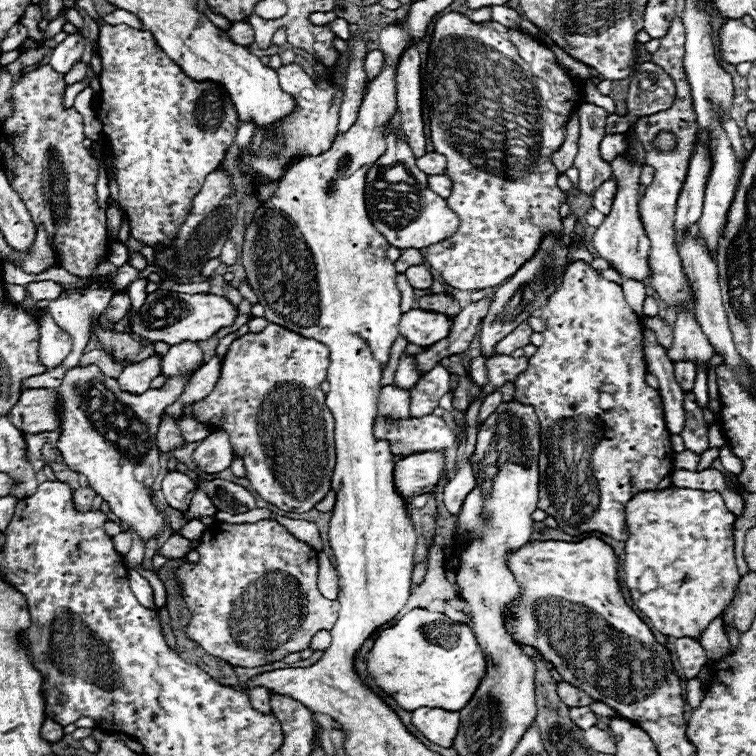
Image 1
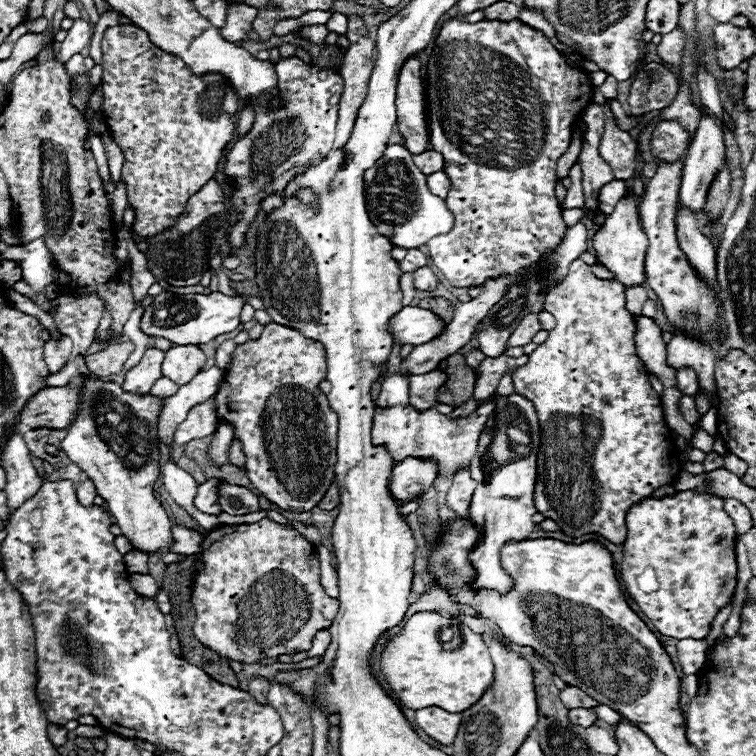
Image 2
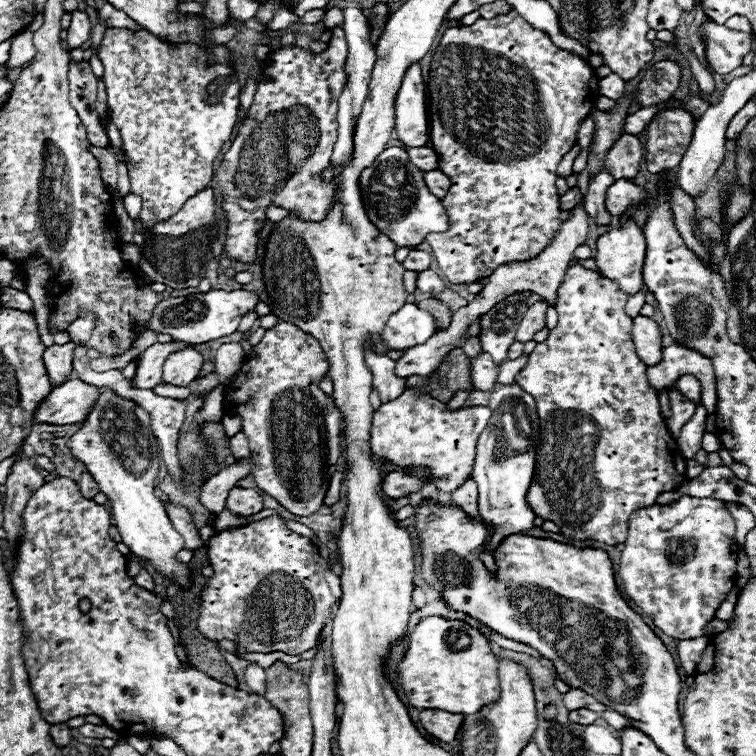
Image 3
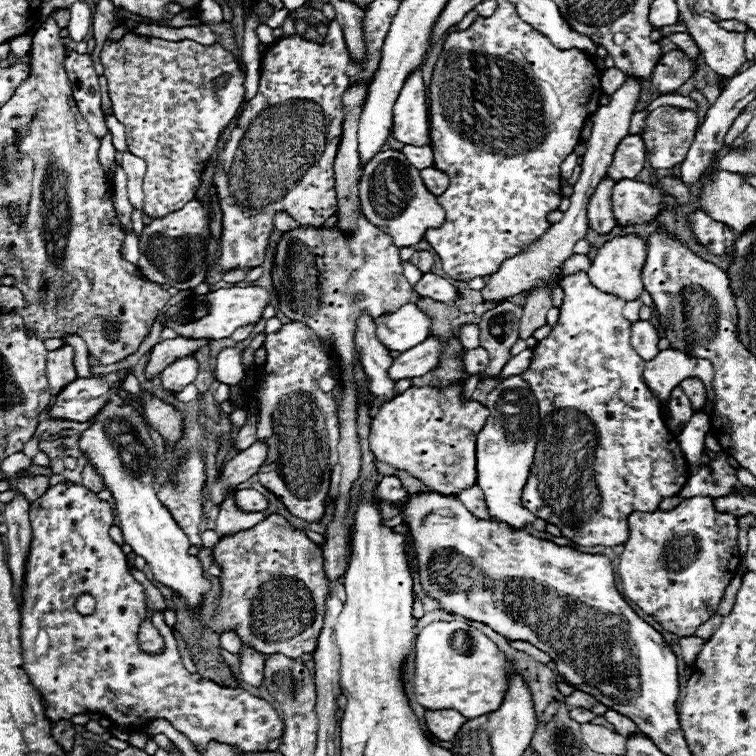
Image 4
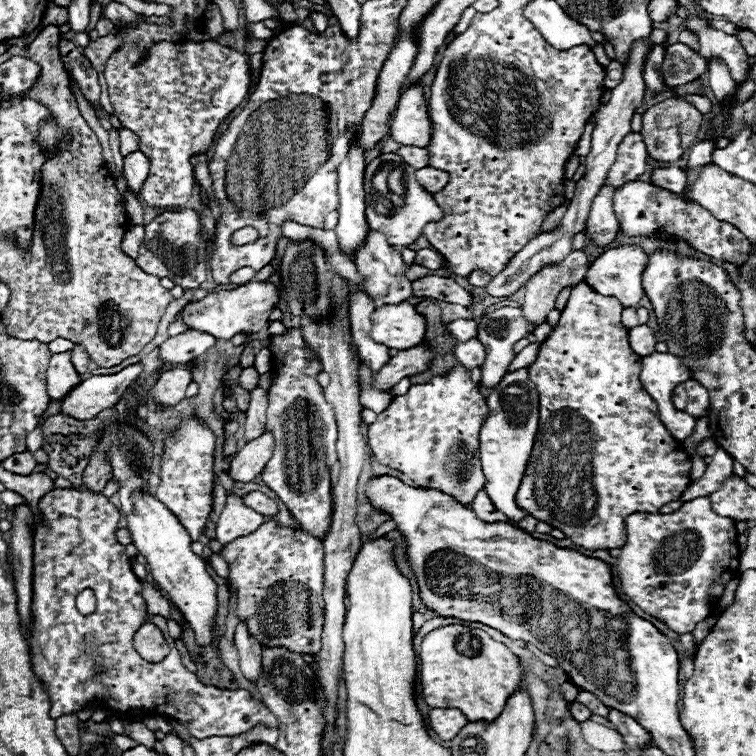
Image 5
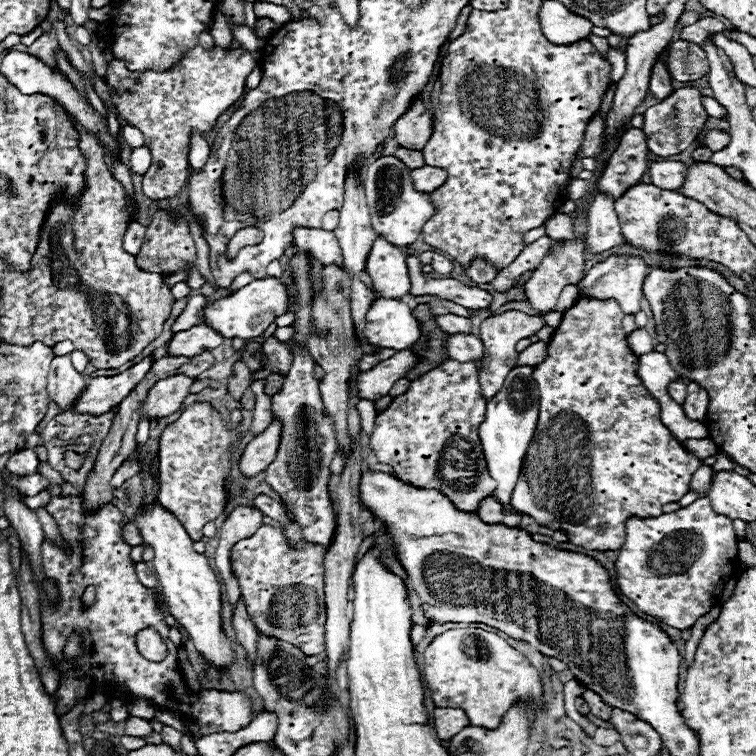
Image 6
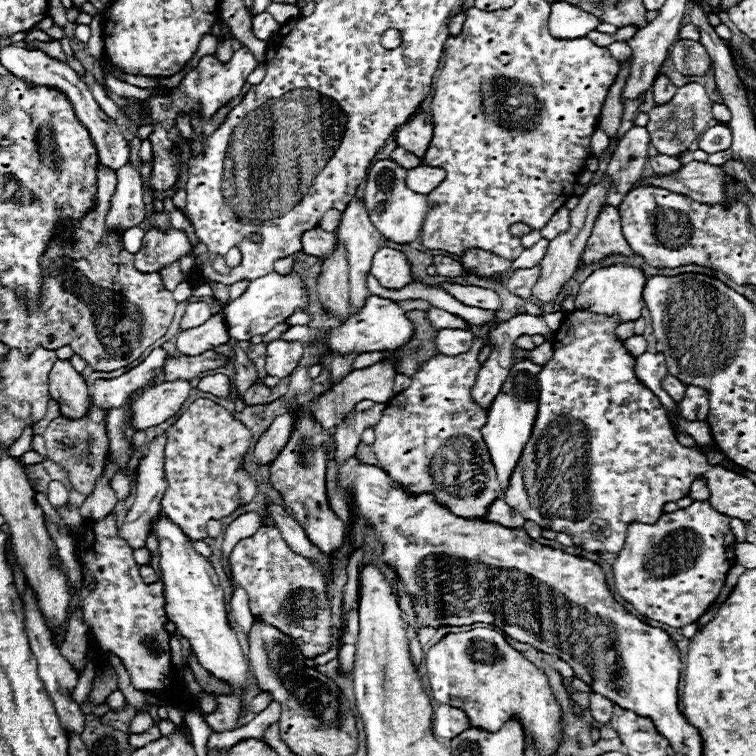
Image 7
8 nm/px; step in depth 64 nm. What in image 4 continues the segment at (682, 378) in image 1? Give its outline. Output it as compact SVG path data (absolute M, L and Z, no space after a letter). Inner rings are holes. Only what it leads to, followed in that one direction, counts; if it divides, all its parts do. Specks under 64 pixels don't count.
M686 378L680 382L680 388L684 390L684 394L688 396L690 404L694 410L700 410L704 408L704 402L706 402L706 390L704 390L704 384L696 378Z

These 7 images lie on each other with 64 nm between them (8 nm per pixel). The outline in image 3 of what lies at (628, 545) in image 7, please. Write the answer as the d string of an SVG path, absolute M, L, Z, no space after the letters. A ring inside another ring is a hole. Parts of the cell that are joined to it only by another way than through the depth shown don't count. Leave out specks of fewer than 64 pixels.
M680 496L672 504L654 504L634 510L628 520L628 538L618 568L624 592L664 634L678 640L704 636L704 626L714 620L716 610L734 588L738 564L738 542L734 540L734 530L734 518L724 508L724 502L714 498Z

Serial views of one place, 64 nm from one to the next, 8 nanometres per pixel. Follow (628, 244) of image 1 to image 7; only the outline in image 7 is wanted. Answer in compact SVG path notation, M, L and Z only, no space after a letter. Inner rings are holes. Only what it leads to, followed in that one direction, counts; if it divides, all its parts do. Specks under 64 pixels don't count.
M614 264L594 270L582 284L576 296L576 308L592 308L594 312L608 312L618 314L622 322L638 320L642 310L642 288L646 284L646 274L628 264Z

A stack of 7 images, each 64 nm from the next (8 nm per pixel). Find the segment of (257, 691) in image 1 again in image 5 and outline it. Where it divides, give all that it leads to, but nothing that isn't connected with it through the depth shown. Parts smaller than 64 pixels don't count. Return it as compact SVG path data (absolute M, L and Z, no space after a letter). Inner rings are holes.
M244 622L238 624L236 628L236 648L240 652L240 670L242 674L256 682L260 678L260 672L262 672L262 648L256 640L252 640L246 632L246 626Z

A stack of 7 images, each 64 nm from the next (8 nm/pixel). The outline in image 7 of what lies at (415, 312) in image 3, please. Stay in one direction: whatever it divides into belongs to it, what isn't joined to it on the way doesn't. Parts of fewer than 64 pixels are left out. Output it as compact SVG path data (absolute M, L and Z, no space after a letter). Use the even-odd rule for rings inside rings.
M370 296L366 300L366 306L360 310L360 314L350 316L344 326L336 326L332 332L322 332L322 342L324 346L348 354L348 352L378 352L378 350L398 350L404 346L408 340L414 336L414 324L406 318L404 310L388 298L380 296Z

